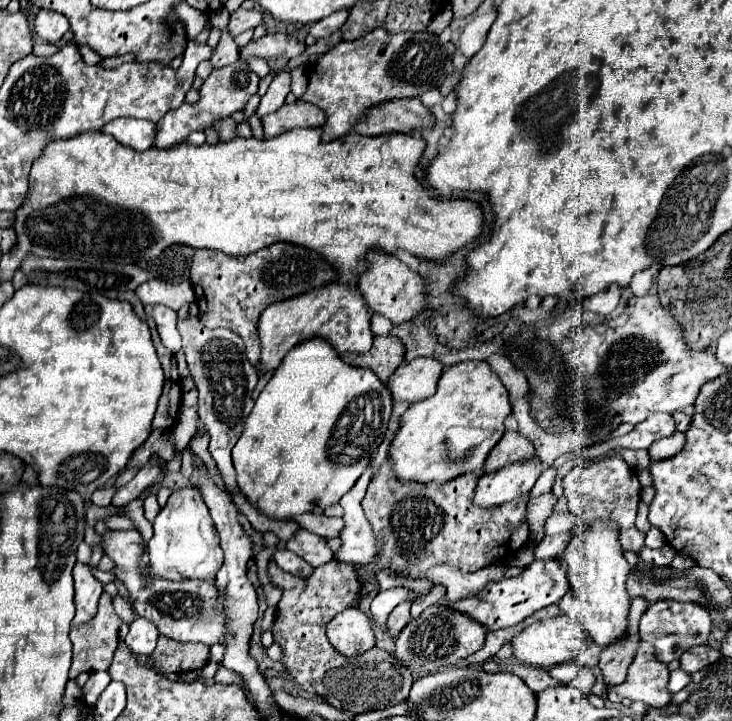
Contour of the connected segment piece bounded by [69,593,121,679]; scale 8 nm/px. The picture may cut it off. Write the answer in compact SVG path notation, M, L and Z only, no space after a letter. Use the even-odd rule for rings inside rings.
M103 593L101 599L99 599L97 615L87 625L71 627L71 643L73 643L73 665L71 665L71 671L69 671L71 679L75 679L83 671L93 673L93 671L107 671L109 669L109 665L113 661L113 653L115 653L117 643L119 643L119 639L117 639L119 627L121 627L121 619L113 611L111 595Z

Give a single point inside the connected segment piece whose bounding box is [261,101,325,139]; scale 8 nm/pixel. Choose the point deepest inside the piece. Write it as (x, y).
(300, 114)

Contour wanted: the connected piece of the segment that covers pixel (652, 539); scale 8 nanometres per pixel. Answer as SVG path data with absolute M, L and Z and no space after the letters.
M651 527L651 529L647 531L647 539L645 539L645 545L647 545L647 547L657 549L657 547L663 547L665 543L667 543L667 541L665 541L665 535L663 535L659 529Z

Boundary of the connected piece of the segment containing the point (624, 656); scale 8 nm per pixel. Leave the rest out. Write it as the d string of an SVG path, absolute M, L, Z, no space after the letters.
M635 597L631 601L627 637L623 637L623 641L617 641L615 645L609 645L607 649L601 651L599 669L603 673L605 689L611 689L611 687L623 683L627 677L627 669L629 669L629 665L635 657L635 651L639 647L637 629L639 629L639 617L643 615L643 609L647 609L647 601L641 597Z

